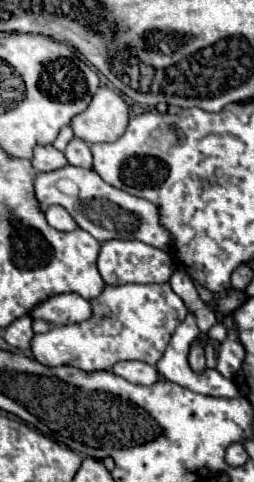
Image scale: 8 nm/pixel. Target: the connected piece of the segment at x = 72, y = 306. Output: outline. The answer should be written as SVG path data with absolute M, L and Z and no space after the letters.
M61 293L45 299L31 311L33 319L43 319L49 325L71 325L89 319L89 301L77 293Z

